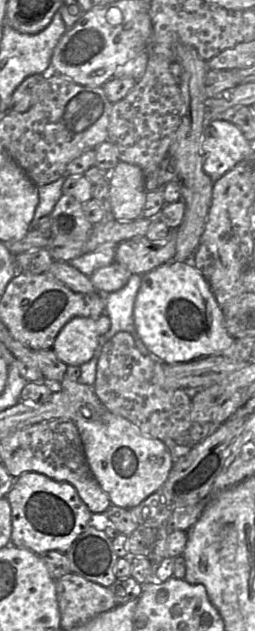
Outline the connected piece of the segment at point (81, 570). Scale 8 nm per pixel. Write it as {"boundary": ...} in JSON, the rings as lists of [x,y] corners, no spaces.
{"boundary":[[[88,527],[65,554],[72,573],[104,587],[115,582],[115,565],[119,557],[104,531]]]}

